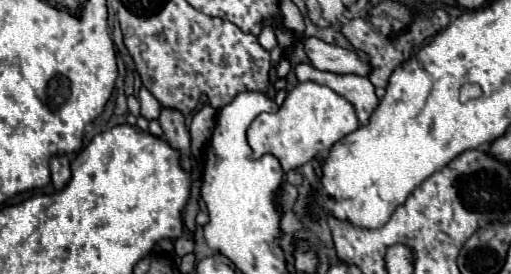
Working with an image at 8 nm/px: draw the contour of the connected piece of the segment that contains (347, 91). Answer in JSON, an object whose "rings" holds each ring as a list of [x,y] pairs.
{"rings":[[[297,65],[295,69],[299,81],[315,81],[321,85],[331,87],[335,93],[343,95],[357,111],[361,125],[369,123],[373,109],[377,107],[379,99],[375,95],[375,87],[367,77],[361,75],[335,75],[327,71],[319,71],[311,65]]]}

